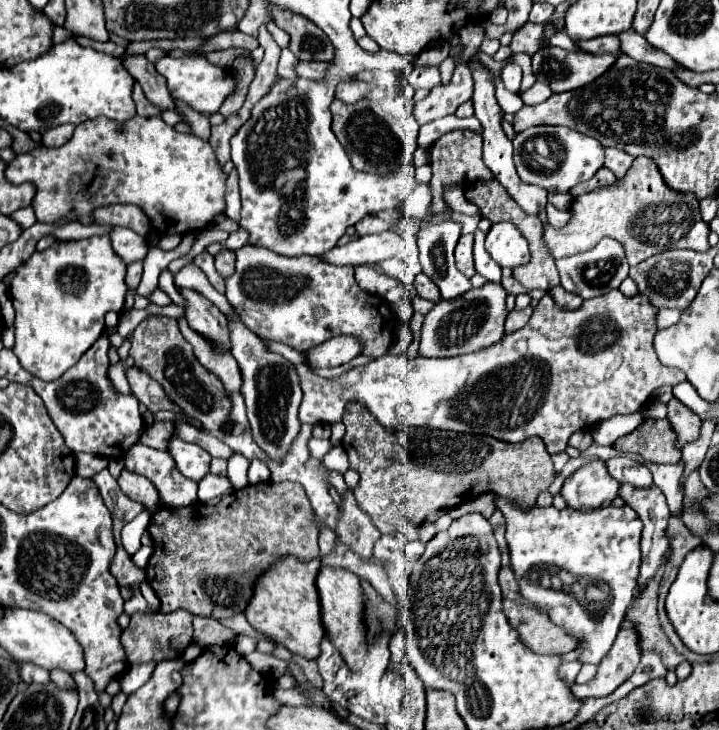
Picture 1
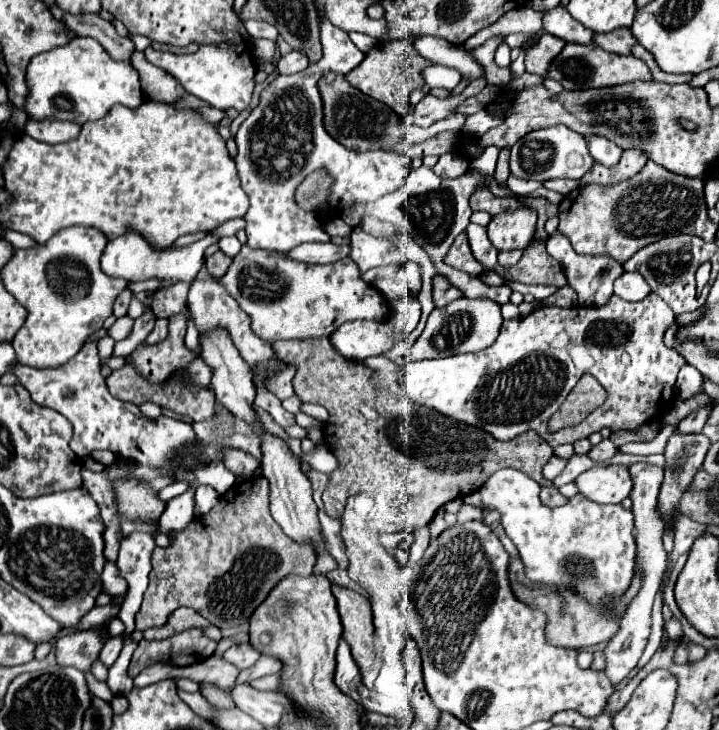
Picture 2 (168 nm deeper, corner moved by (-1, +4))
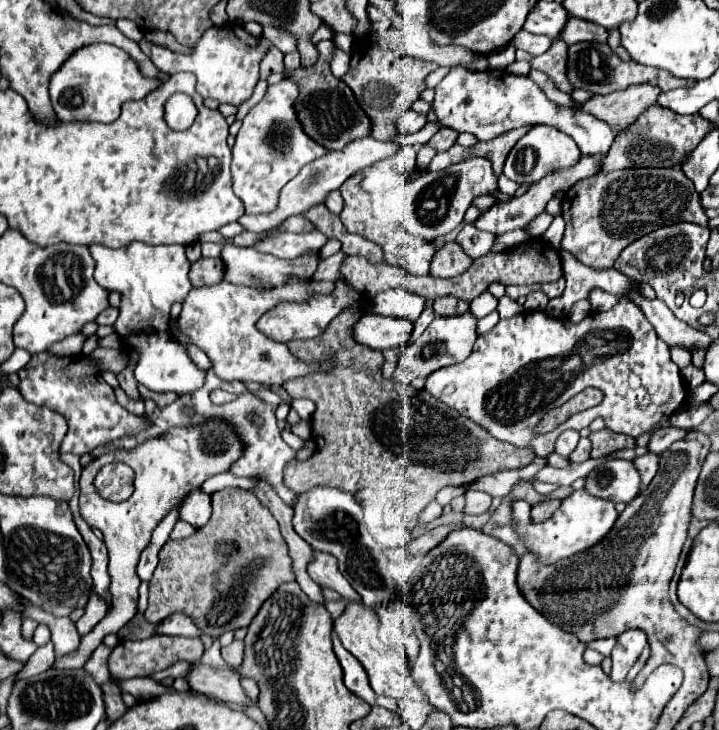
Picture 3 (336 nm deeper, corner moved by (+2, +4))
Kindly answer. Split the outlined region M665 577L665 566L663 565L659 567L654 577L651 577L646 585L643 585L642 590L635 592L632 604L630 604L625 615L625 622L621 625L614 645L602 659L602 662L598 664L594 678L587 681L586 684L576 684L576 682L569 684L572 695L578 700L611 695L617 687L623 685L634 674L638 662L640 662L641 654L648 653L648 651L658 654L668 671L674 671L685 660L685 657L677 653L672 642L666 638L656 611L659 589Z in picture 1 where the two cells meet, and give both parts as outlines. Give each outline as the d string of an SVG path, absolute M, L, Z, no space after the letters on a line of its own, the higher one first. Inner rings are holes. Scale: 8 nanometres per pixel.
M661 566L654 577L651 577L642 590L637 590L632 604L625 615L625 622L632 624L638 636L640 653L648 651L661 657L664 667L674 671L685 660L676 652L672 642L666 638L657 614L657 599L661 584L665 579L665 566Z
M623 622L614 645L598 664L594 678L586 684L569 684L572 695L578 700L611 695L634 674L640 662L640 652L636 631L632 624Z

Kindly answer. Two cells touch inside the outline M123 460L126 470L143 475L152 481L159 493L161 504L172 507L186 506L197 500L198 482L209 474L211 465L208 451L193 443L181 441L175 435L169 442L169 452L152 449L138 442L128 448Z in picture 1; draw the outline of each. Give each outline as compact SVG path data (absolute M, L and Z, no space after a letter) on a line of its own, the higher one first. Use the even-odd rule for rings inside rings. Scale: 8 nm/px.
M174 435L169 442L169 452L176 462L179 473L184 477L200 482L209 474L211 456L202 447L181 441Z
M138 442L128 448L123 460L126 470L152 481L161 504L181 507L197 500L198 482L179 473L170 452Z

